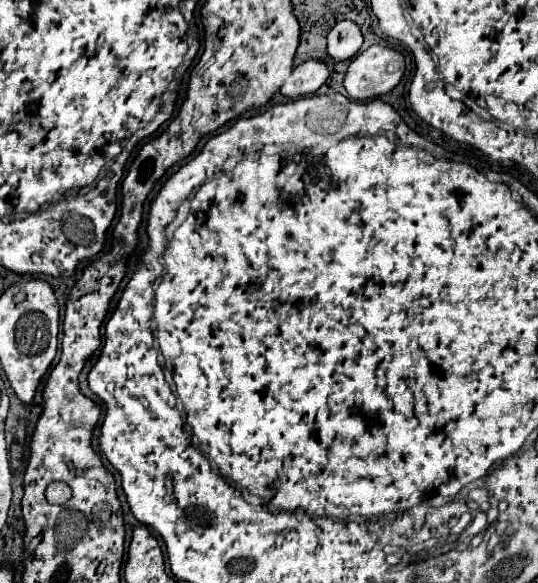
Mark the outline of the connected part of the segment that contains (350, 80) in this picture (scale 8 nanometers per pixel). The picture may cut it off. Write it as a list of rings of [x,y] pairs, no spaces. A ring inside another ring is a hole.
[[[372,45],[348,65],[344,87],[356,101],[390,93],[404,75],[404,57],[384,45]]]

